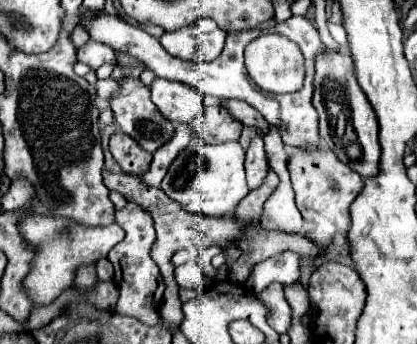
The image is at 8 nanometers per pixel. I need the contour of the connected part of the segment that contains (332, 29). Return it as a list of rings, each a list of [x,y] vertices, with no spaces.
[[[327,21],[330,35],[340,44],[341,51],[348,51],[347,34],[341,25],[333,24]]]

